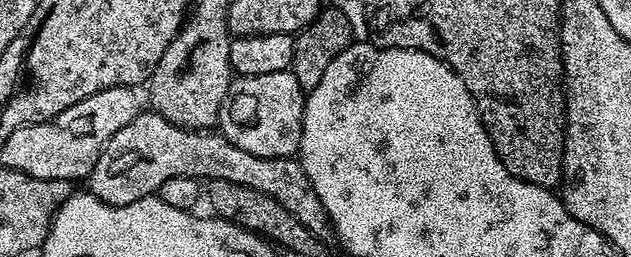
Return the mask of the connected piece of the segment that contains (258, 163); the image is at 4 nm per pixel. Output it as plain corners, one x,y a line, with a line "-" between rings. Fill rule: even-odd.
154,109
140,110
125,129
117,129
117,133
113,133
85,183
91,186
88,187
90,194
96,195
102,203
120,207
158,193
169,177
193,177
200,181
220,179
257,189
265,193
265,197
273,197
273,201
289,209
289,213
293,213
309,233
324,241
332,238
325,205
321,205
321,197
317,197
317,189
313,189
309,177
305,177
305,169
298,158
257,157
253,153
245,153
245,149
237,149
237,145
230,143
218,130
184,129
161,117

